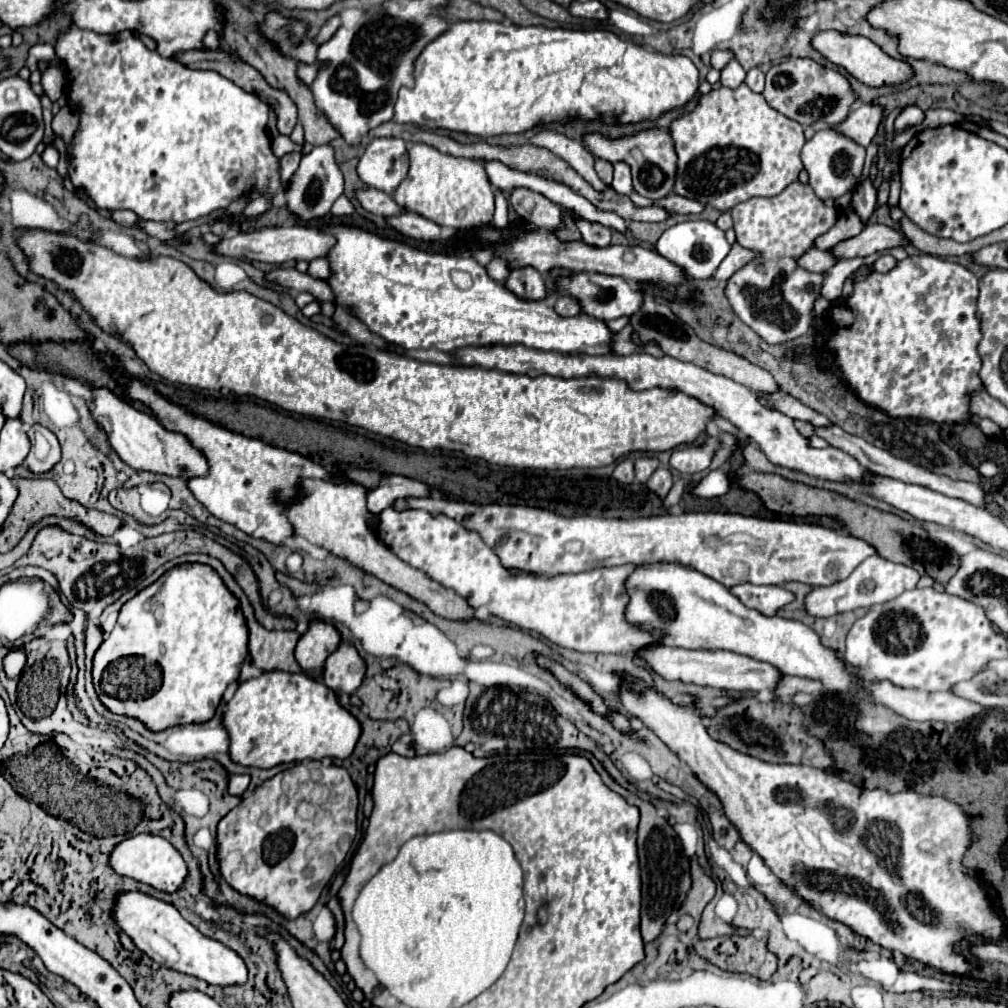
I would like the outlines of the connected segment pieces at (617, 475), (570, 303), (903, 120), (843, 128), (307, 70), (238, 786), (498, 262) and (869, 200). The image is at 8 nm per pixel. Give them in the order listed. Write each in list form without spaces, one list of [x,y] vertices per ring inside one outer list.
[[[630,459],[620,461],[616,465],[616,469],[614,469],[614,479],[620,481],[620,483],[624,483],[624,485],[632,483],[634,481],[634,463]]]
[[[560,297],[554,301],[554,309],[556,313],[560,313],[560,317],[576,317],[580,313],[580,307],[574,299],[570,297]]]
[[[906,105],[906,107],[900,111],[900,115],[896,117],[894,127],[896,127],[896,131],[902,131],[902,129],[906,129],[906,127],[912,127],[912,125],[922,123],[922,119],[924,119],[924,111],[922,111],[918,105]]]
[[[862,105],[860,109],[852,111],[840,125],[832,125],[832,129],[836,129],[836,133],[856,141],[862,147],[868,147],[872,137],[876,135],[880,117],[882,117],[882,107]]]
[[[314,63],[314,65],[300,65],[300,67],[298,67],[298,77],[300,77],[306,85],[310,85],[310,83],[314,81],[314,77],[316,77],[316,71],[318,71],[318,63]]]
[[[247,774],[231,775],[227,785],[227,791],[232,796],[241,796],[247,790],[251,778]]]
[[[492,259],[488,265],[486,265],[486,269],[488,269],[488,275],[494,279],[494,281],[500,281],[500,285],[504,285],[504,277],[508,277],[508,267],[506,267],[506,263],[502,261],[502,259]]]
[[[866,179],[856,187],[856,191],[852,195],[852,209],[862,217],[864,223],[868,223],[870,215],[874,211],[874,205],[876,205],[876,189],[874,189],[872,181]]]

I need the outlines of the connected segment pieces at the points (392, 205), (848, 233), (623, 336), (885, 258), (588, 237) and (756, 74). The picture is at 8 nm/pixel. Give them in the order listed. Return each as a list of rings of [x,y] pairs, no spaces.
[[[368,187],[368,189],[356,189],[354,197],[358,199],[358,203],[366,211],[370,211],[374,215],[396,215],[396,213],[404,211],[402,207],[396,205],[396,201],[390,195],[386,195],[384,191],[372,189],[372,187]]]
[[[842,213],[838,217],[838,221],[834,223],[834,227],[820,235],[816,239],[816,245],[812,245],[814,249],[828,249],[828,247],[834,247],[838,241],[842,239],[848,239],[848,237],[854,237],[858,235],[860,231],[864,229],[864,223],[860,221],[860,217],[856,217],[856,213]]]
[[[626,325],[622,331],[616,333],[616,341],[612,341],[614,355],[632,355],[636,353],[636,345],[632,345],[632,327]]]
[[[882,253],[882,255],[874,261],[874,269],[880,271],[880,273],[890,271],[894,265],[896,265],[896,259],[894,259],[890,253]]]
[[[576,219],[576,225],[582,233],[582,241],[588,245],[596,245],[596,247],[606,247],[612,239],[612,233],[608,227],[600,225],[600,223],[590,223],[586,219]]]
[[[758,67],[750,69],[748,75],[746,75],[746,81],[744,81],[744,83],[746,83],[752,91],[762,93],[762,91],[764,91],[764,73],[762,73]]]

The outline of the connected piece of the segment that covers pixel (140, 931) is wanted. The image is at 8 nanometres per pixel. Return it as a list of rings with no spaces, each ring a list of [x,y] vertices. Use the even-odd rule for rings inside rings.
[[[122,891],[112,903],[112,919],[144,955],[160,965],[168,965],[168,969],[176,969],[178,973],[186,973],[222,987],[246,981],[248,969],[244,961],[232,949],[210,937],[204,937],[178,913],[172,903],[160,901],[140,891]]]

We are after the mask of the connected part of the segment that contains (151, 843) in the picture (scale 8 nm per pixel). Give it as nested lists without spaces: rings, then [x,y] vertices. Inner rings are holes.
[[[138,833],[138,835],[126,837],[118,845],[114,845],[108,857],[108,863],[118,875],[132,877],[140,883],[152,885],[154,889],[166,891],[166,893],[176,891],[186,877],[186,863],[182,855],[162,835],[154,835],[154,833]]]

